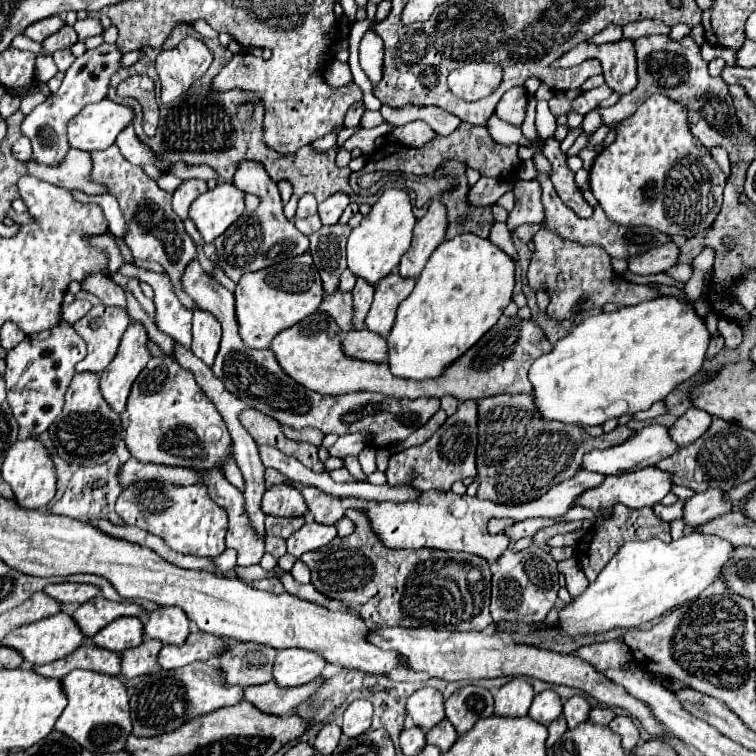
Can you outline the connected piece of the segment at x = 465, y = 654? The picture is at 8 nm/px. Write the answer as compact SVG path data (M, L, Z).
M381 627L367 633L367 641L381 647L381 649L393 649L405 659L405 667L411 671L423 671L429 673L429 677L439 677L445 681L463 681L463 679L489 679L489 677L537 677L555 685L567 685L585 691L595 701L607 705L607 707L621 707L627 709L633 717L641 721L641 725L651 735L665 733L655 719L651 719L651 711L639 703L639 699L631 699L623 687L611 683L609 679L603 679L595 671L595 667L587 661L583 661L577 655L559 655L547 649L517 645L511 639L497 637L491 633L459 633L459 631L435 631L429 627L423 629L403 629L403 627Z

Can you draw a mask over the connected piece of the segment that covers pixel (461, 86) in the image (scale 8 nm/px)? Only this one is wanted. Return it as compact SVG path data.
M469 63L449 73L449 89L457 97L473 101L477 97L485 97L485 91L497 89L501 83L501 73L501 67L495 63Z

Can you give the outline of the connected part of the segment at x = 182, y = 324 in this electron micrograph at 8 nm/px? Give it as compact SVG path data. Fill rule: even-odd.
M125 265L119 269L123 275L131 275L153 287L155 303L155 325L161 333L167 333L185 347L191 345L191 317L193 309L183 307L183 303L173 293L173 283L167 273L151 273L135 265Z

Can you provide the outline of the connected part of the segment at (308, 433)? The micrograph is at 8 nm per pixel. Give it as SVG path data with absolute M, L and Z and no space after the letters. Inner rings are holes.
M282 426L282 430L289 439L300 442L309 442L318 448L321 446L324 437L324 434L320 430L311 427L302 430L294 430L288 426Z

